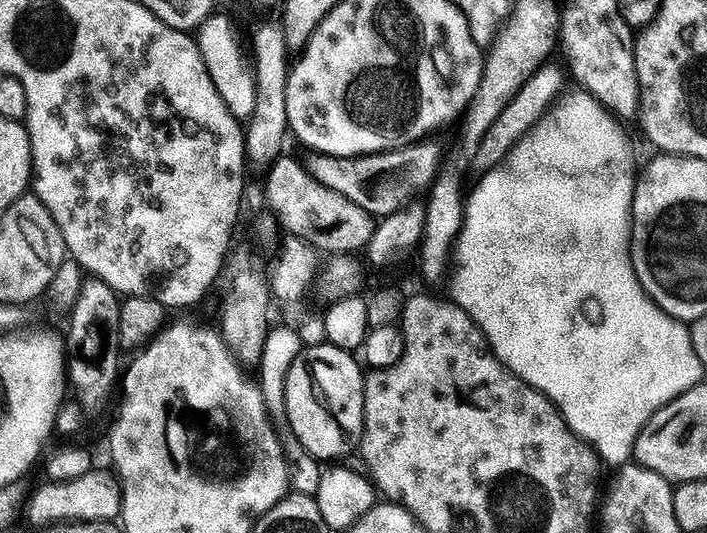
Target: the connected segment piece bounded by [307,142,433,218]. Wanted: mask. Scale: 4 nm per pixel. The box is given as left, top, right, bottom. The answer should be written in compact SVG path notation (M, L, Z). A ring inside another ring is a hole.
M420 142L394 152L370 152L365 155L350 158L337 158L327 154L313 153L312 164L307 165L309 175L318 183L342 194L348 200L371 213L373 216L383 218L405 205L406 199L400 195L402 186L387 178L392 174L398 176L402 173L404 181L414 188L424 189L432 182L433 177L428 175L428 149L430 143Z

